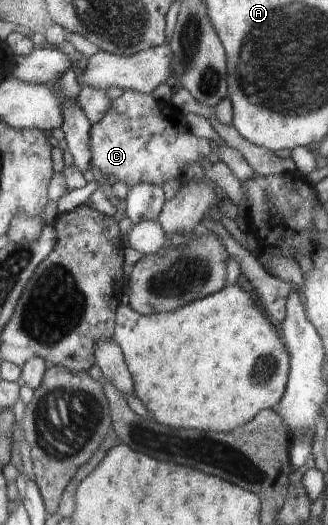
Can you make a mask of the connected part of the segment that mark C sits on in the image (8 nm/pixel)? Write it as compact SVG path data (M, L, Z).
M126 90L120 97L114 99L110 110L91 125L91 157L94 168L100 170L107 181L121 180L128 187L139 182L159 184L180 177L181 167L186 163L201 163L200 159L216 149L216 144L206 139L195 137L190 131L185 114L171 102L154 99L152 94L142 94L135 90Z

